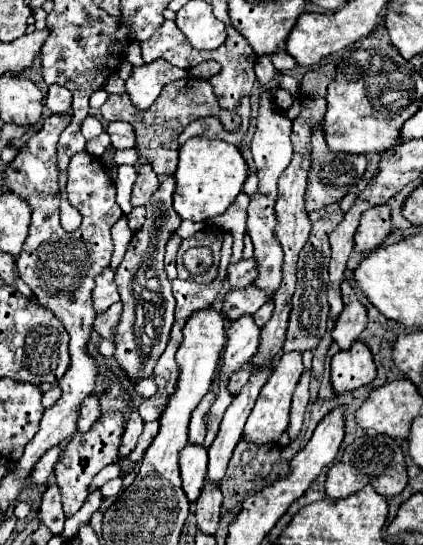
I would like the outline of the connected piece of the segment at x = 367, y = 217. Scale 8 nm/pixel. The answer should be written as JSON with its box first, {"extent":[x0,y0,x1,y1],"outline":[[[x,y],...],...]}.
{"extent":[354,205,392,253],"outline":[[[380,205],[380,207],[368,209],[360,219],[360,227],[354,235],[354,251],[358,253],[372,251],[390,235],[390,231],[392,231],[390,207]]]}

